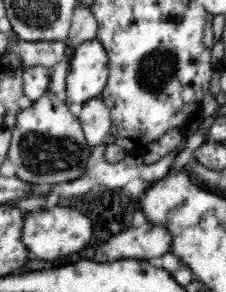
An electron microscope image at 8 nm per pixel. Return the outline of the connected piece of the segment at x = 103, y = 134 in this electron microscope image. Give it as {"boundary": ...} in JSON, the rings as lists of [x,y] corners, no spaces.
{"boundary":[[[95,97],[82,104],[77,122],[83,130],[87,145],[97,147],[112,143],[110,109],[101,97]]]}

